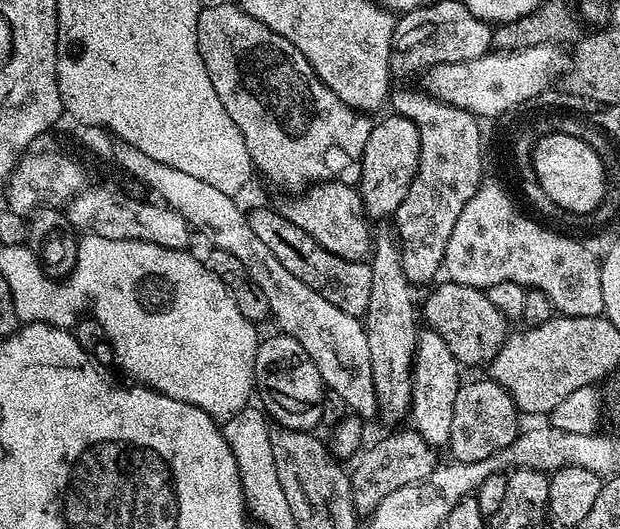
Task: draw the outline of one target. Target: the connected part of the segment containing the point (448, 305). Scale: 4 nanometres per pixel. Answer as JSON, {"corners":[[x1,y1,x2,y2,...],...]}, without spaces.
{"corners":[[449,279,443,282,443,285,435,284,426,297,425,324,434,329,436,335,444,339,444,343,448,343,452,355,463,366,476,365,485,357,493,358,506,342,508,319,499,309,492,307,483,290,471,285,461,285]]}

